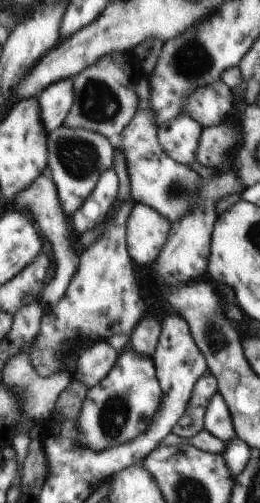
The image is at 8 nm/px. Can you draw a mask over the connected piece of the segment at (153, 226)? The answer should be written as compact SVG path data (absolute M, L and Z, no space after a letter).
M135 203L131 209L126 227L126 241L129 257L137 263L137 265L149 265L153 261L157 261L161 249L167 243L171 231L171 219L161 217L161 213L149 205L143 203Z

